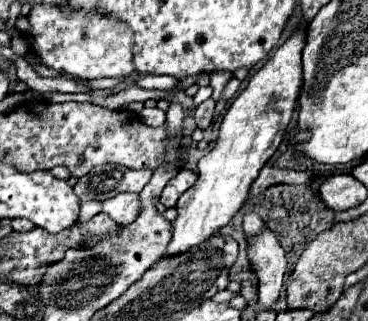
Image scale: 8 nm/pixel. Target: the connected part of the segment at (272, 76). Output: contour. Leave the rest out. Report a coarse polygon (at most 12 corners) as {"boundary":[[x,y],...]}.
{"boundary":[[297,30],[231,104],[163,258],[239,212],[301,90]]}

